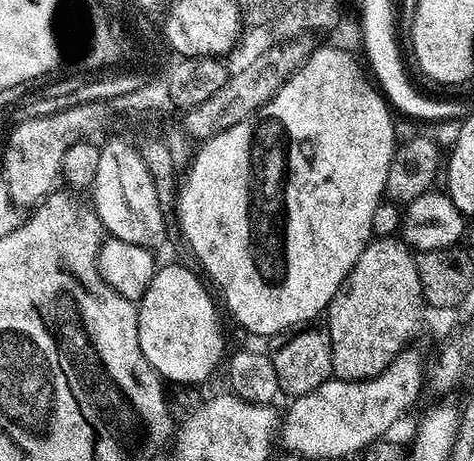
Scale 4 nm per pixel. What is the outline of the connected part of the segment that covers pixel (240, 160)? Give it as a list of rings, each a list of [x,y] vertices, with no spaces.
[[[319,46],[316,50],[312,49],[302,66],[264,106],[237,124],[233,124],[231,128],[225,128],[219,134],[206,139],[200,145],[203,147],[200,150],[198,147],[194,151],[186,167],[187,179],[179,186],[179,230],[183,233],[188,248],[195,253],[196,260],[203,265],[202,273],[215,281],[216,291],[219,289],[223,293],[223,302],[227,305],[228,312],[249,333],[256,334],[259,338],[271,338],[274,334],[282,335],[304,324],[314,323],[318,319],[315,317],[318,314],[320,317],[330,306],[333,296],[357,264],[361,252],[367,243],[372,241],[373,212],[377,212],[380,202],[384,201],[389,164],[397,149],[396,119],[391,118],[392,107],[369,81],[361,62],[360,66],[358,60],[347,50],[338,50],[335,46]]]

